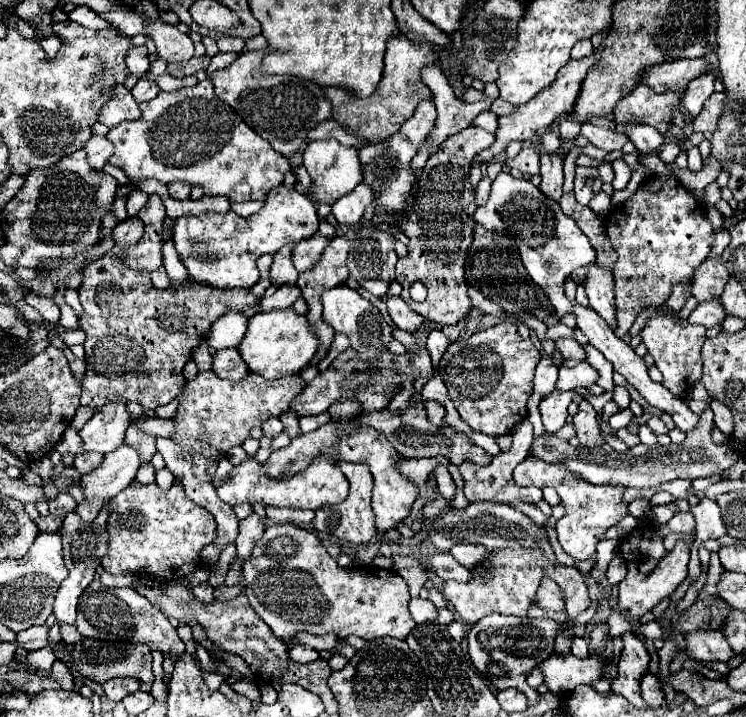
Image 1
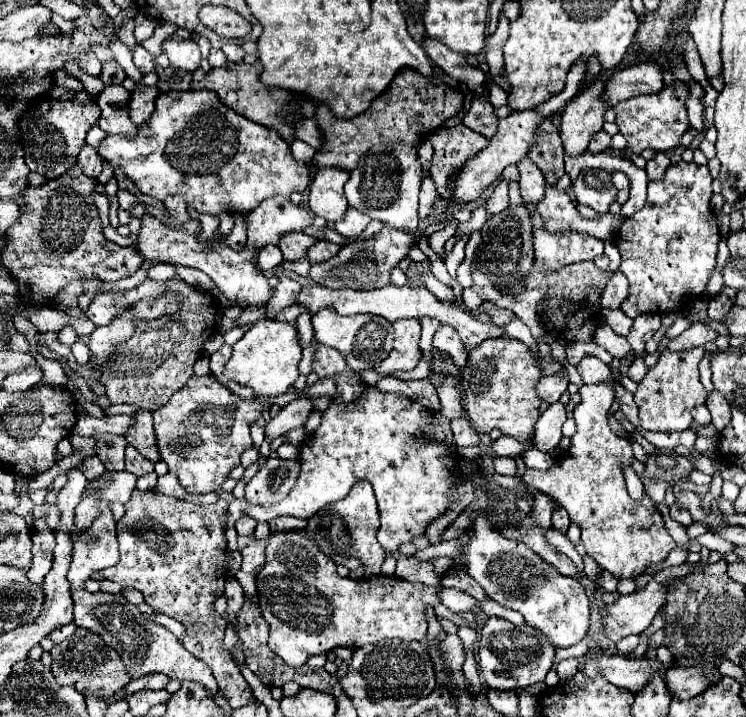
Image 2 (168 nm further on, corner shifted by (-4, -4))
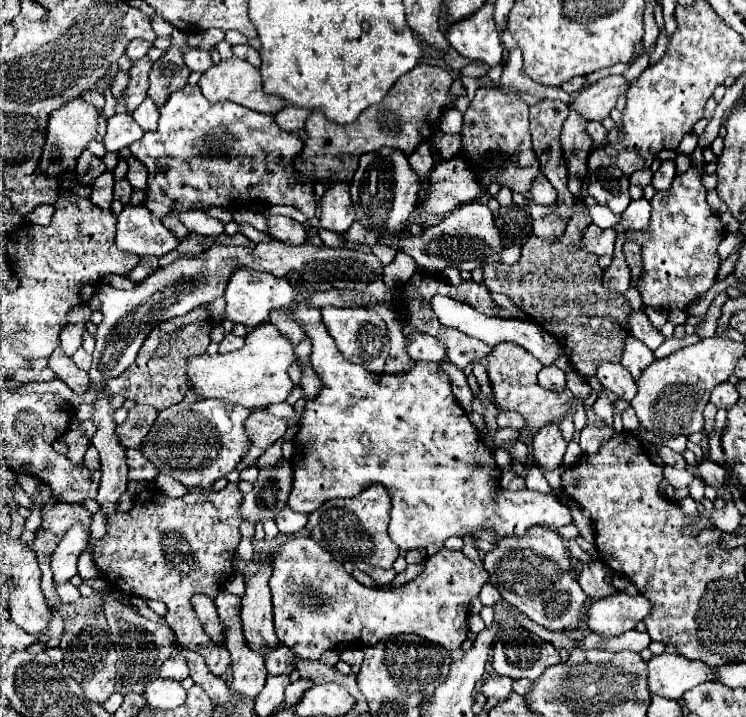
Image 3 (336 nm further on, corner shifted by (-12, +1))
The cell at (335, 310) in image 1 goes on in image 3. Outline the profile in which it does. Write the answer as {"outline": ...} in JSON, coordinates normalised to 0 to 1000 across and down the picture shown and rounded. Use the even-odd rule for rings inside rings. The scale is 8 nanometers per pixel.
{"outline":[[[437,425],[429,434],[432,434],[432,448],[434,448],[440,464],[448,470],[456,492],[469,506],[480,506],[480,509],[491,512],[496,520],[512,520],[515,501],[520,498],[520,490],[523,490],[523,470],[520,470],[520,456],[517,456],[515,445],[501,431],[491,431],[491,428]]]}

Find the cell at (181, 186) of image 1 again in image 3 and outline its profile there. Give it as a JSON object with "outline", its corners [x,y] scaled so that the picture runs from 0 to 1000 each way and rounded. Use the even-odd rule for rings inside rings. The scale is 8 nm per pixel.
{"outline":[[[225,297],[225,303],[220,303],[217,305],[217,311],[220,314],[225,314],[225,319],[236,328],[236,331],[241,331],[241,333],[247,333],[249,328],[252,328],[252,319],[244,314],[244,308],[241,308],[241,297]]]}

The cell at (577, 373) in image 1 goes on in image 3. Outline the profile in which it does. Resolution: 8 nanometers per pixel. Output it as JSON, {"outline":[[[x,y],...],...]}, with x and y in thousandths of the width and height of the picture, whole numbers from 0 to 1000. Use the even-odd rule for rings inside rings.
{"outline":[[[743,509],[729,512],[721,520],[721,534],[729,543],[737,543],[737,545],[756,545],[756,520],[748,512],[743,512]]]}

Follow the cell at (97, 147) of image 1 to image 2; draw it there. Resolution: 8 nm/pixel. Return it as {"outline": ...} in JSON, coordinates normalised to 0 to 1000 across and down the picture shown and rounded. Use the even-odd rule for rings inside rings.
{"outline":[[[113,204],[113,206],[107,209],[102,229],[105,229],[105,232],[110,234],[110,240],[113,240],[115,245],[121,245],[121,248],[129,248],[129,245],[134,243],[134,237],[137,237],[137,220],[134,220],[134,215],[131,215],[126,206],[121,206],[121,204]]]}

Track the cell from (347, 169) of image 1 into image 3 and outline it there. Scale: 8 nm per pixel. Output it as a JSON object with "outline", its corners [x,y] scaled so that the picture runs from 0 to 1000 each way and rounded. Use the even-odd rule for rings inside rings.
{"outline":[[[445,252],[437,264],[437,269],[429,278],[429,317],[461,325],[477,305],[477,294],[472,291],[472,278],[469,278],[469,255],[464,252]]]}

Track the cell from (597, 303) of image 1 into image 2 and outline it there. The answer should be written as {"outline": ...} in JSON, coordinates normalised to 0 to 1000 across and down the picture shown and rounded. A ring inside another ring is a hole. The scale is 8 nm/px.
{"outline":[[[828,430],[828,432],[807,432],[810,449],[828,466],[828,469],[842,469],[847,457],[847,446]]]}

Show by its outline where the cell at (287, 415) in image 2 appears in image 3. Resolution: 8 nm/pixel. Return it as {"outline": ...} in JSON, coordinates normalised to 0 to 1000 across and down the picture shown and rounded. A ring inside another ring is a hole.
{"outline":[[[351,573],[351,576],[340,576],[332,582],[332,587],[327,590],[330,593],[330,601],[335,604],[338,609],[338,626],[330,629],[330,635],[324,637],[324,643],[330,649],[340,649],[343,640],[370,615],[375,612],[383,598],[386,598],[386,590],[381,584],[373,584],[367,582],[365,576],[359,573]]]}

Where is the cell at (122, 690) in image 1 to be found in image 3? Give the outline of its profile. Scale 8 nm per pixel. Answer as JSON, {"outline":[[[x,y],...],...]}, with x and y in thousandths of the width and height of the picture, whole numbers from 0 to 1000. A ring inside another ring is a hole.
{"outline":[[[231,916],[225,922],[220,922],[217,933],[214,933],[214,944],[220,947],[233,947],[233,950],[244,950],[252,944],[252,927],[244,916]]]}

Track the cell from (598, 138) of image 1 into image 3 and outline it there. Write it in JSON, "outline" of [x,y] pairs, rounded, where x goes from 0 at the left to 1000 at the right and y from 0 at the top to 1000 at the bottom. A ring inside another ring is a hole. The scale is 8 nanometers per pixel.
{"outline":[[[794,169],[794,172],[788,172],[788,180],[786,180],[786,183],[788,183],[788,188],[794,191],[796,202],[810,202],[815,183],[810,180],[810,174],[807,174],[807,172],[799,172],[799,169]]]}

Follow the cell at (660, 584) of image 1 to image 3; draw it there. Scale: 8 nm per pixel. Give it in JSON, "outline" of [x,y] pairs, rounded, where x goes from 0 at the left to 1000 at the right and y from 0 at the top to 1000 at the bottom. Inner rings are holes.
{"outline":[[[834,824],[788,847],[788,874],[807,888],[828,888],[847,880],[869,855],[874,855],[874,841],[861,827],[842,830]]]}

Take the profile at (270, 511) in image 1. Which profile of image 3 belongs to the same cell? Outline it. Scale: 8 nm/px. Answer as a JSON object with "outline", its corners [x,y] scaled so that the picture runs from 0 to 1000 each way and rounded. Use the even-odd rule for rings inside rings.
{"outline":[[[381,707],[370,721],[370,732],[373,732],[375,743],[381,743],[381,746],[399,743],[402,738],[410,735],[410,727],[413,727],[410,715],[397,715],[389,707]]]}

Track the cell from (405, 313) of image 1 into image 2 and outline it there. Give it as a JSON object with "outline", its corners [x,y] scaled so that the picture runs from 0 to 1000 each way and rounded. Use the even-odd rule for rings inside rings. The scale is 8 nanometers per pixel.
{"outline":[[[547,444],[531,446],[525,455],[528,455],[528,485],[520,494],[520,499],[501,513],[509,522],[523,522],[531,516],[552,516],[566,499],[566,488],[560,483],[563,449],[558,444]]]}

